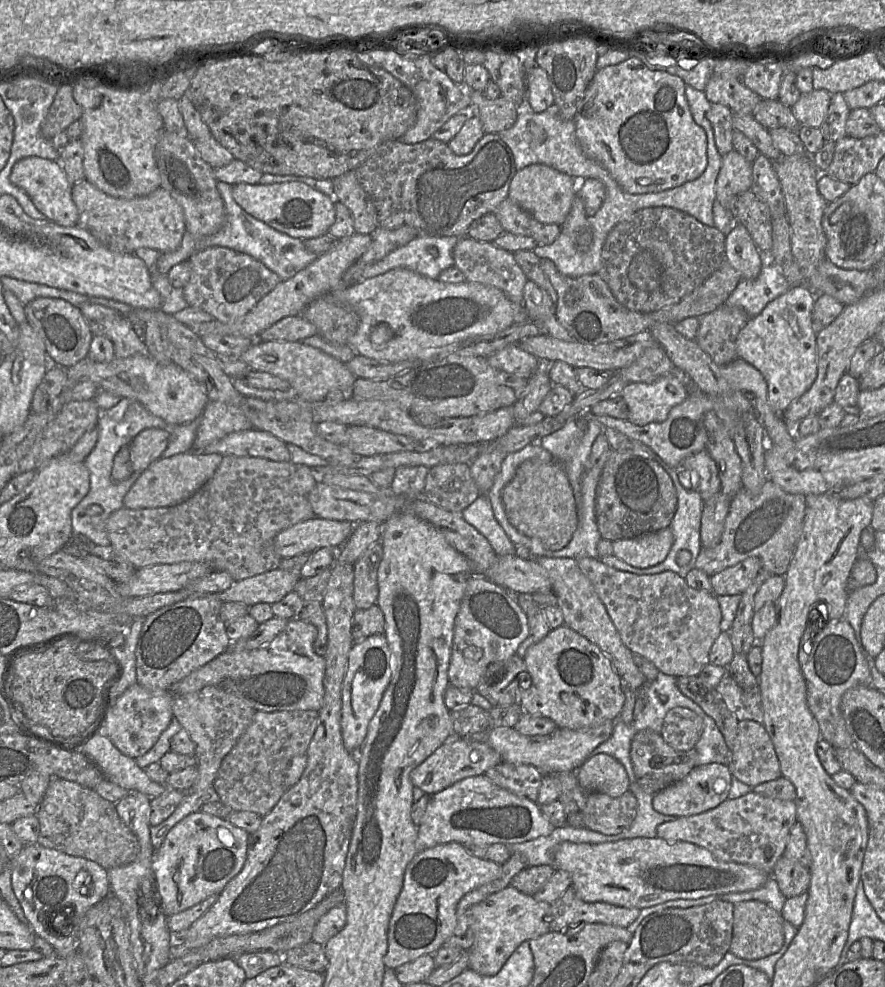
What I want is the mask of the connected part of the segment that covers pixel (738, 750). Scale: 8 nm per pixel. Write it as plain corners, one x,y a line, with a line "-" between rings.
753,720
738,721
738,733
727,765
735,779
751,788
782,776
780,763
765,727

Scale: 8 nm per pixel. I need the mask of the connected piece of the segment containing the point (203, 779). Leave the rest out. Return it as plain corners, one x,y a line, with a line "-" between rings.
209,685
197,692
174,695
172,712
195,745
198,778
190,792
201,791
213,785
222,760
246,731
256,711
236,695

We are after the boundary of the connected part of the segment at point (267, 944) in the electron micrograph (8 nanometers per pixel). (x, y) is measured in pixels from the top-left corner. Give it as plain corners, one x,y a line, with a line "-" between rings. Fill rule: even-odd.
341,887
328,894
317,905
295,919
268,927
258,933
261,950
284,954
311,941
312,932
319,919
330,909
344,904
345,895

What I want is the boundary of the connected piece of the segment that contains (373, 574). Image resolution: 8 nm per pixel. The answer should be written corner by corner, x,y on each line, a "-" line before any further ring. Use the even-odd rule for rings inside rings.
377,541
354,563
353,601
356,609
368,609
377,603
377,574
382,557
382,544

